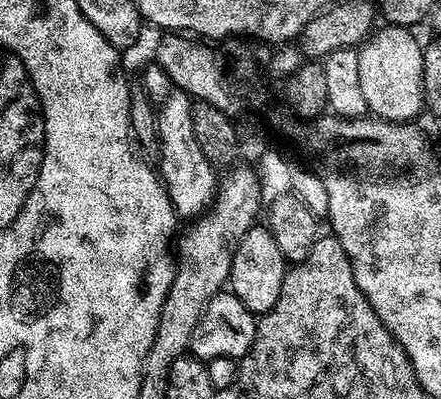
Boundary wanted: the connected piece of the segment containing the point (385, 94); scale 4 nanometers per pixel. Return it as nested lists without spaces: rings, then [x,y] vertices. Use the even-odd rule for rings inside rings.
[[[383,25],[358,48],[361,61],[361,93],[378,118],[399,123],[418,120],[423,101],[423,47],[405,27]],[[383,27],[383,28],[382,28]]]

